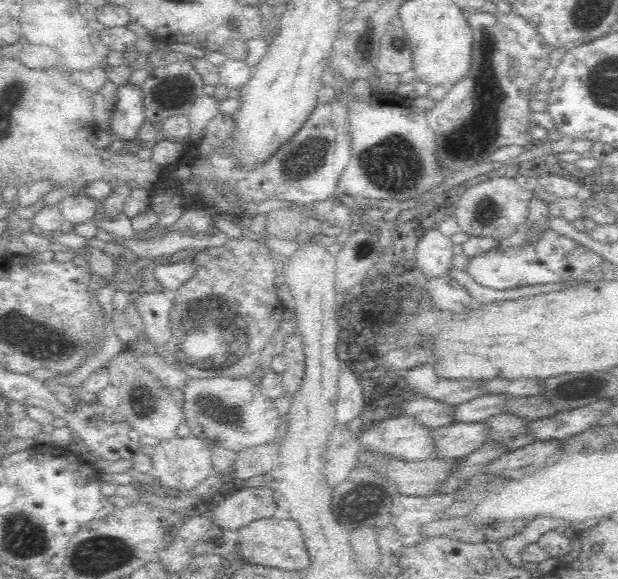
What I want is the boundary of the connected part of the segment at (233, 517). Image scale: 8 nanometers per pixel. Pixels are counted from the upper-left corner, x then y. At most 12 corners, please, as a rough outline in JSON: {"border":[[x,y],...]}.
{"border":[[254,482],[199,498],[193,513],[238,533],[274,516],[275,493]]}

